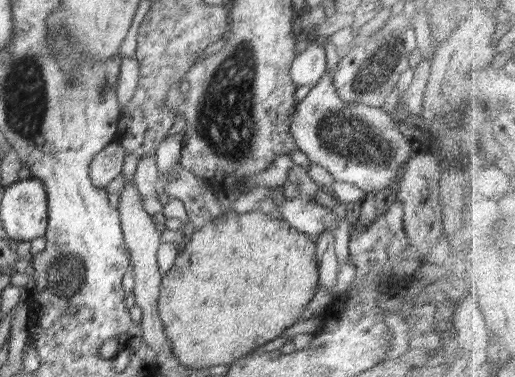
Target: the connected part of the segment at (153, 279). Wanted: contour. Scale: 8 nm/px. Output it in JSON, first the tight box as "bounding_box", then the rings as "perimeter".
{"bounding_box":[117,179,167,349],"perimeter":[[[125,179],[124,188],[119,192],[119,205],[117,205],[120,214],[120,224],[124,233],[125,245],[130,253],[130,265],[134,269],[134,289],[133,295],[136,299],[136,305],[142,310],[142,318],[139,322],[141,326],[141,341],[150,345],[152,348],[161,349],[167,343],[167,336],[164,332],[162,319],[158,314],[158,297],[161,293],[161,268],[157,261],[157,253],[161,244],[161,232],[157,231],[157,224],[153,222],[149,213],[145,211],[142,198],[137,189],[135,189],[135,179],[130,181]]]}

